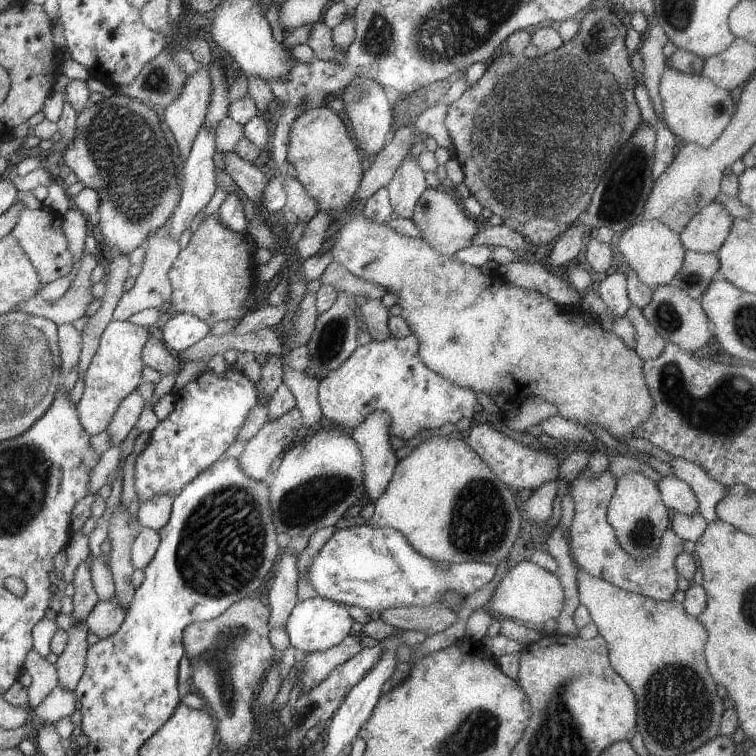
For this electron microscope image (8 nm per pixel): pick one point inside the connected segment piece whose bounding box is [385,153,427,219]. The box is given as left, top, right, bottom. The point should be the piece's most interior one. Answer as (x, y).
(407, 183)

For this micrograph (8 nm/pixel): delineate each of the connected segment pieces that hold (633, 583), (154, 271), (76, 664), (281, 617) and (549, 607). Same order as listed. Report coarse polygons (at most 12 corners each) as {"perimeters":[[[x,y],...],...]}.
{"perimeters":[[[608,468],[567,481],[575,565],[617,588],[671,601],[684,540],[668,526],[634,559],[606,519]],[[167,230],[147,242],[113,321],[168,304],[167,271],[180,251]],[[86,623],[67,630],[54,663],[58,684],[74,691],[84,669]],[[282,549],[266,595],[269,630],[295,606],[297,553]],[[520,561],[489,600],[497,612],[540,628],[563,606],[558,573]]]}

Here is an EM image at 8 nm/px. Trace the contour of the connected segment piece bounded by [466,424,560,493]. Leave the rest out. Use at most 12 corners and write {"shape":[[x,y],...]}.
{"shape":[[487,424],[466,443],[514,493],[558,480],[555,456]]}

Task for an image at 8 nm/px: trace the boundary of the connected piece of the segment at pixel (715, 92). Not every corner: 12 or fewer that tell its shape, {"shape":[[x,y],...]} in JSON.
{"shape":[[665,66],[666,127],[706,147],[736,108],[729,91]]}

